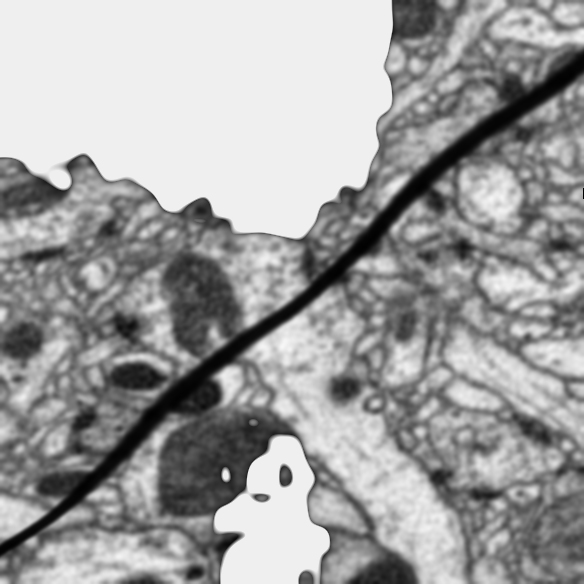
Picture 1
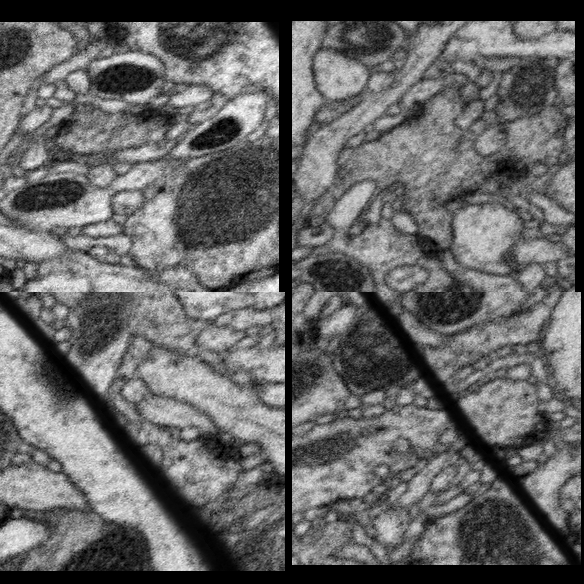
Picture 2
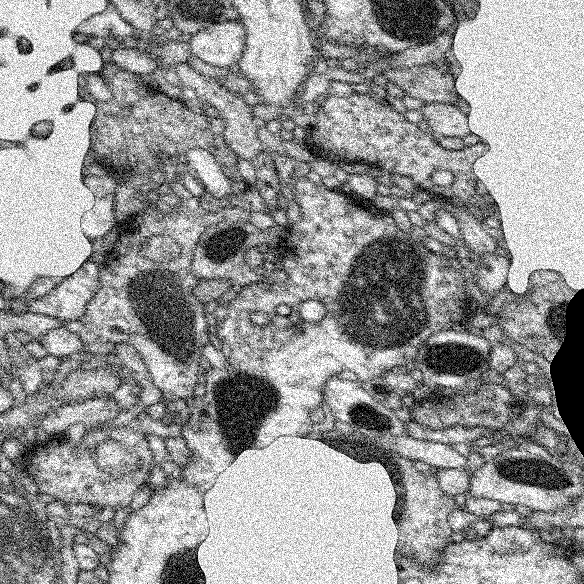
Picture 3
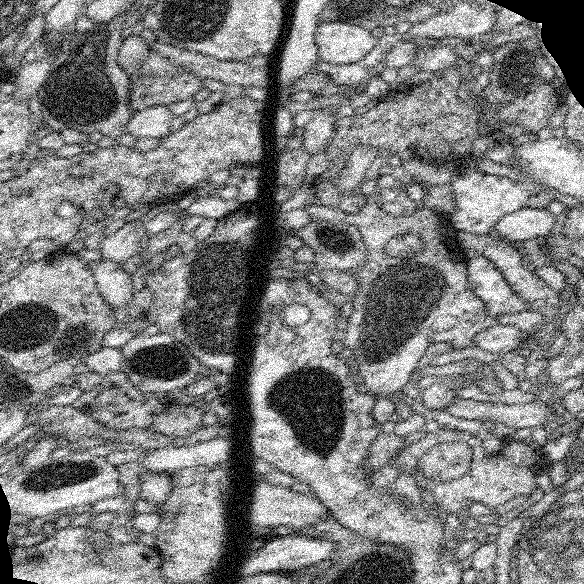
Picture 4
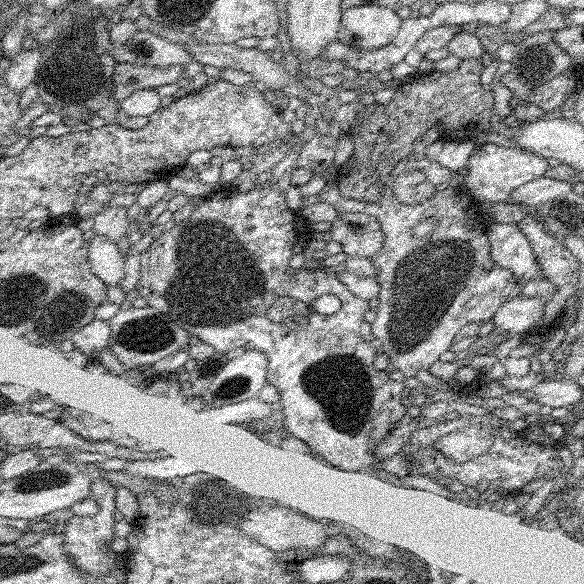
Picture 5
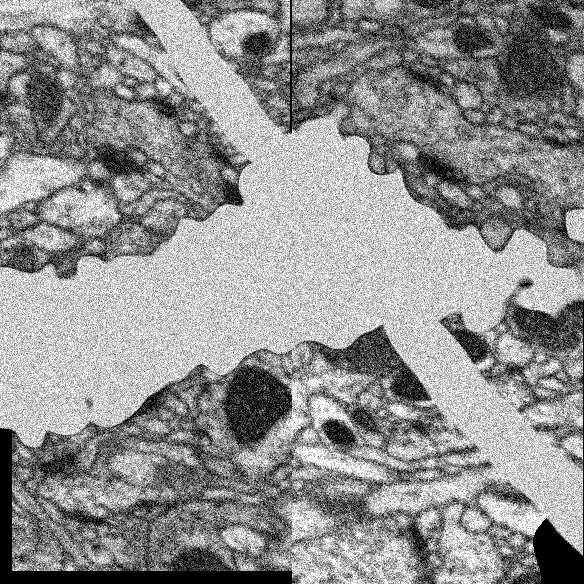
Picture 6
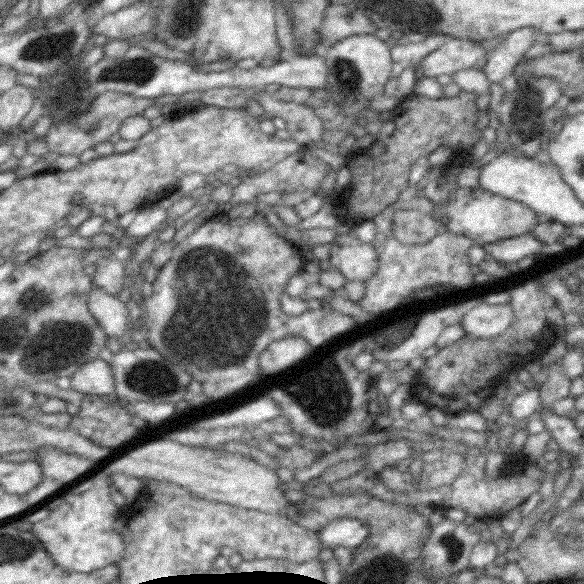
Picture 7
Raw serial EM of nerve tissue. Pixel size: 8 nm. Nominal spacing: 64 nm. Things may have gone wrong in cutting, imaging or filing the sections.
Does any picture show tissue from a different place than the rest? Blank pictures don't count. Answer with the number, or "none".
none

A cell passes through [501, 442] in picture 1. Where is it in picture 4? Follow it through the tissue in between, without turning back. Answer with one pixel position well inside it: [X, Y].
[495, 478]

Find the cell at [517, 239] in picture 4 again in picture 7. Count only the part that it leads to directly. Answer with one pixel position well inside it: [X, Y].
[508, 252]

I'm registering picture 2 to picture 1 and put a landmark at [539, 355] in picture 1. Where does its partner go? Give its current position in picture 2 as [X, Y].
[237, 363]

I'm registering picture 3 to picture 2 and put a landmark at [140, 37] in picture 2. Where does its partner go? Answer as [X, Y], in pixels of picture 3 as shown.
[443, 318]

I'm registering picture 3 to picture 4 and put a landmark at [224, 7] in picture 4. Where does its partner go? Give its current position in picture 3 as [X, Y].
[375, 5]

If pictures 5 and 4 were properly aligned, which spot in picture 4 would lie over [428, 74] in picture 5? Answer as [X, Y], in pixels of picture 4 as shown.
[402, 90]

